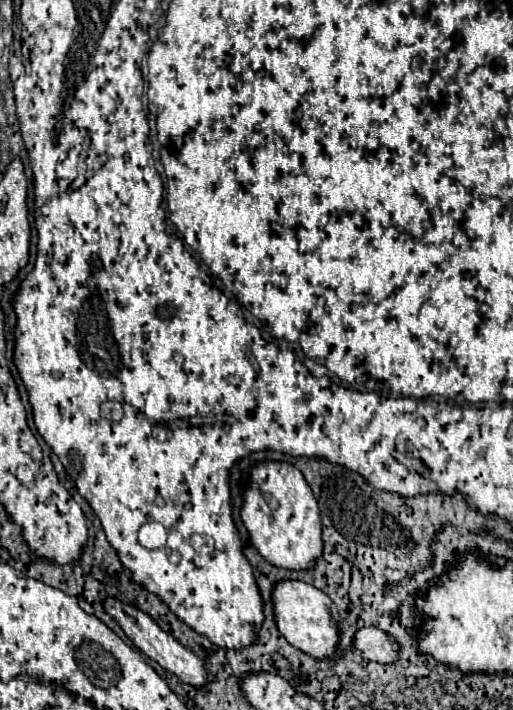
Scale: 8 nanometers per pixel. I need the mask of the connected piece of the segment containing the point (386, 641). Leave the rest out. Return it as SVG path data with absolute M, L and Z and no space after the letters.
M364 627L354 633L354 647L360 651L364 659L378 663L392 663L398 655L398 645L390 635L380 631L378 627Z

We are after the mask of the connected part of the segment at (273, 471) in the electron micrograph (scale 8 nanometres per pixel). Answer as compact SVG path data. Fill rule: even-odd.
M258 461L250 467L248 485L242 493L242 523L260 555L284 569L310 569L322 553L322 523L318 503L300 473L286 461Z

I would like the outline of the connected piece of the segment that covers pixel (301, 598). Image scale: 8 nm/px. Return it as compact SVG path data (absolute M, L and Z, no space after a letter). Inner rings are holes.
M278 581L272 589L272 603L276 625L290 645L316 659L338 653L338 609L326 593L304 581Z

